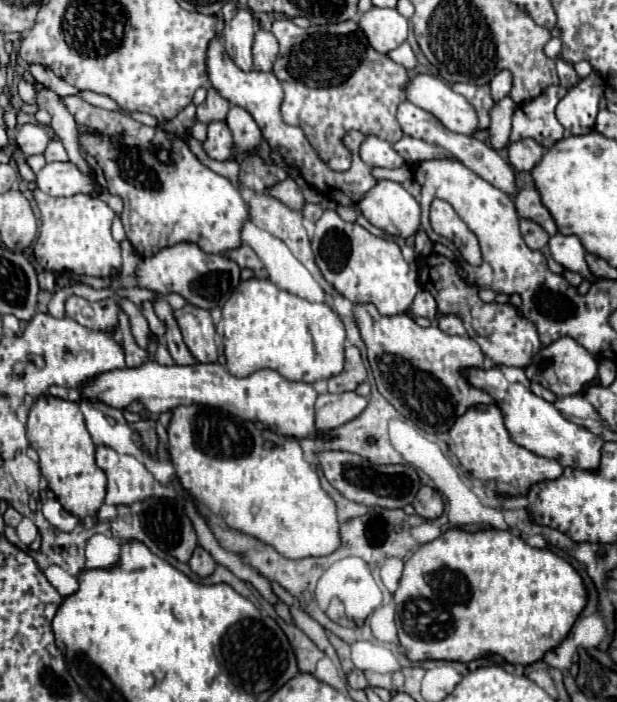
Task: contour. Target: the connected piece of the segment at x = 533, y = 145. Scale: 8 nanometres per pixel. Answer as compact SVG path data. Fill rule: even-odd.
M532 138L512 142L508 148L508 160L516 170L528 170L530 172L542 160L544 154L546 154L546 148Z

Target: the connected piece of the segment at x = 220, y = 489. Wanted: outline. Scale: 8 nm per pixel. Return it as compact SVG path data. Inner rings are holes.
M200 404L176 406L168 426L170 460L180 476L186 492L192 492L212 514L220 516L230 528L254 536L286 558L326 556L340 548L340 524L336 502L322 490L318 474L304 460L302 448L296 438L280 436L268 428L260 430L252 422L232 416L226 410L208 408Z

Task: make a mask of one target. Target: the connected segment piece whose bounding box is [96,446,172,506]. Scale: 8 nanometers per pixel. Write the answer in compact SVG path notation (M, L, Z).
M98 446L96 448L96 466L106 474L108 478L108 486L106 486L106 498L104 502L106 504L134 504L134 502L140 502L144 498L150 498L150 496L158 496L158 498L168 498L168 490L172 488L164 488L158 480L154 482L154 476L146 470L146 466L134 458L134 456L128 456L128 454L118 454L116 450L108 448L108 446Z

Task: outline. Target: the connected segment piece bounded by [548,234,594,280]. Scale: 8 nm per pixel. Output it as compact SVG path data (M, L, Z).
M556 234L550 238L548 242L548 250L552 254L552 258L562 264L566 270L574 270L578 274L582 274L588 280L594 280L594 276L590 274L586 260L584 260L584 248L582 242L576 236L566 236L566 234Z

